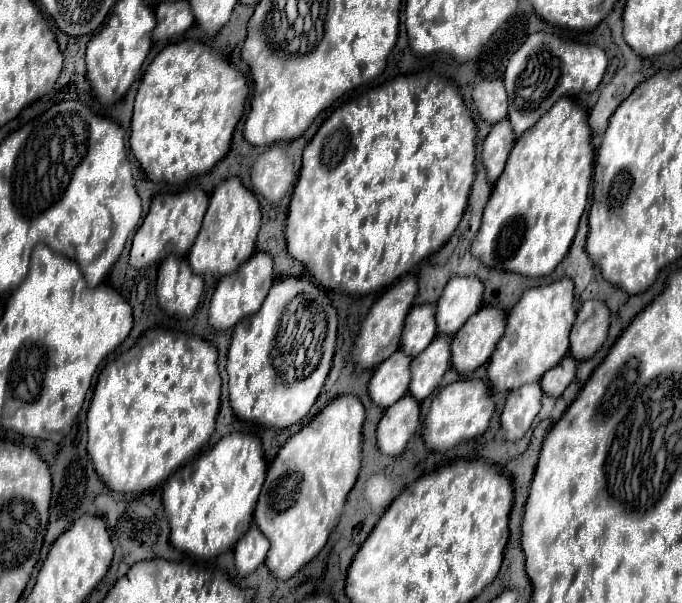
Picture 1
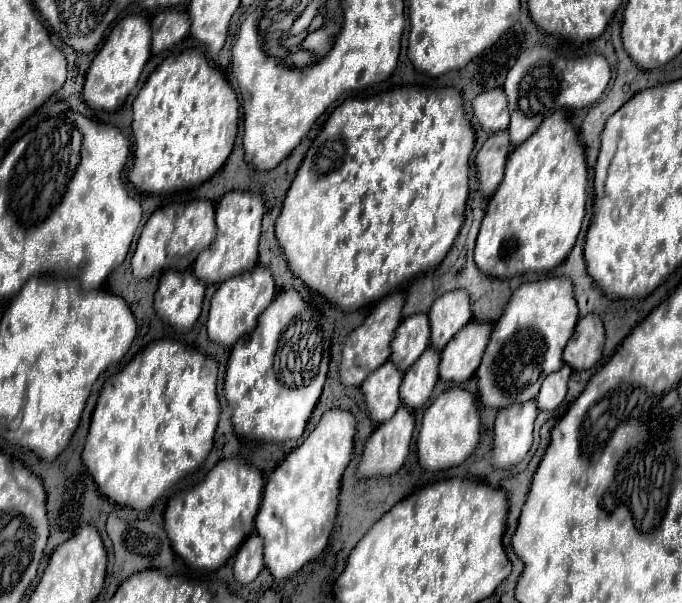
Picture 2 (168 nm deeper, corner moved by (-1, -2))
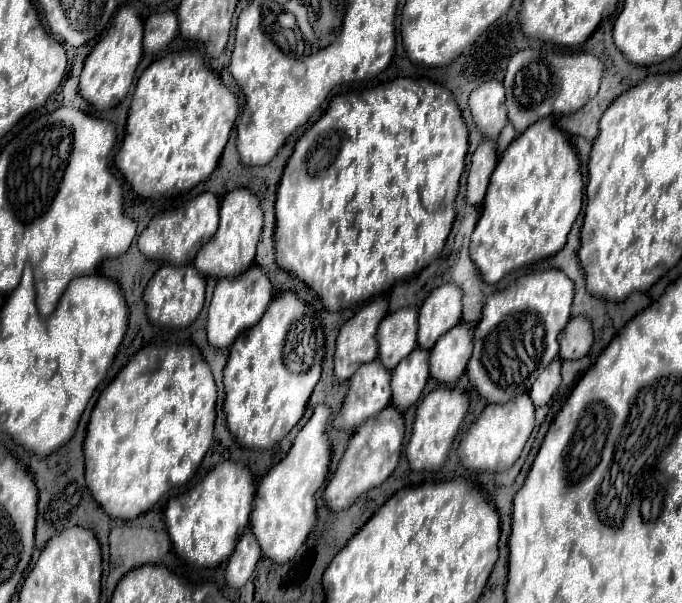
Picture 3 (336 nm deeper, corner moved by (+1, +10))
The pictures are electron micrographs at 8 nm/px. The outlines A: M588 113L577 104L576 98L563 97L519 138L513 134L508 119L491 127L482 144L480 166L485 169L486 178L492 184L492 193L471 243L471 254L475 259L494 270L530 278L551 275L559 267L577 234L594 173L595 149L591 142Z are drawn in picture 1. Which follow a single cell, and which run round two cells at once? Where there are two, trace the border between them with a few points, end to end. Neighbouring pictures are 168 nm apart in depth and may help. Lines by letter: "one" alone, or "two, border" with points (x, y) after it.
A: two, border (516, 138), (506, 157), (504, 168), (493, 182), (493, 185)

